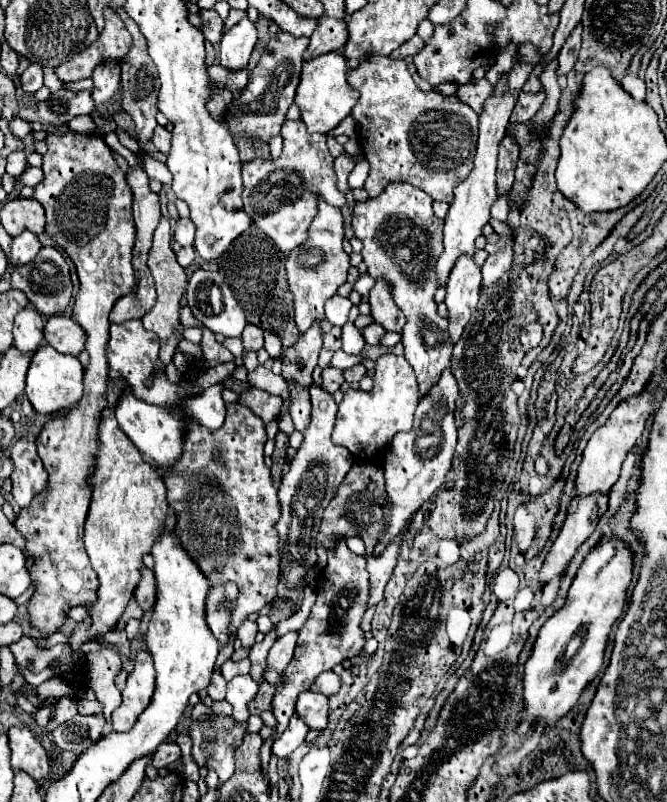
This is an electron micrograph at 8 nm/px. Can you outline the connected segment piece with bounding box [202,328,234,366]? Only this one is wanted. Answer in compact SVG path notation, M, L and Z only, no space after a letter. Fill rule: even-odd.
M204 328L204 336L202 336L202 352L204 352L204 360L210 366L216 366L216 364L224 364L224 362L234 360L232 352L226 350L222 344L218 344L214 340L214 334L208 332L206 328Z

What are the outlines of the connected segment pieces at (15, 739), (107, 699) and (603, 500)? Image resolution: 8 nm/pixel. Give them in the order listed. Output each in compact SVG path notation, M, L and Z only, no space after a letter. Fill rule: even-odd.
M12 726L8 730L10 738L10 762L14 772L26 772L36 782L44 782L50 772L50 760L44 746L32 736L26 726Z
M104 646L100 652L88 654L88 686L96 692L96 700L104 704L104 716L110 720L112 710L122 702L122 694L114 686L114 678L122 670L122 660L118 652L110 646Z
M588 494L588 498L576 500L576 508L570 510L560 530L560 536L546 554L544 566L540 570L540 580L544 584L566 570L578 546L596 530L598 520L606 510L608 510L608 494Z

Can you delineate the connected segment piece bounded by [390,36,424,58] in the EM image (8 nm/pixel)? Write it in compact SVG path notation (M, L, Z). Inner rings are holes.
M414 36L414 38L410 38L408 42L404 42L404 46L400 46L398 50L394 50L390 56L392 56L392 58L406 58L406 56L418 54L422 48L424 48L424 40L422 40L420 36Z

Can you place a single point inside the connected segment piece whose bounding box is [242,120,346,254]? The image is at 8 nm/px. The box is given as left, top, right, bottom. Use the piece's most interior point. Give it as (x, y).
(281, 196)

